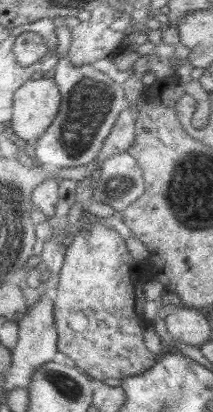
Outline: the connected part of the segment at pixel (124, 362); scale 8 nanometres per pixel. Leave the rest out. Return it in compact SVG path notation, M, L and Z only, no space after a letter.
M86 208L83 217L82 227L79 227L76 236L71 236L72 241L67 245L59 283L52 298L57 350L70 357L78 369L93 379L121 379L148 371L158 357L146 348L143 338L146 324L143 306L147 300L142 290L146 277L141 263L130 255L126 241L117 231L98 221L98 217L89 213Z

